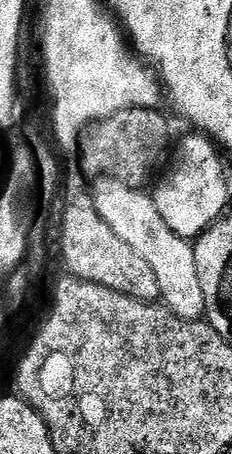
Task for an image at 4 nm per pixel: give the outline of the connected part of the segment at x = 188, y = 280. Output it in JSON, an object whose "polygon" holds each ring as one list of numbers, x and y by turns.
{"polygon":[[103,177,95,180,96,188,90,194,98,209,100,219,154,269,154,277,158,281,159,298,178,317,199,320,204,315,204,298,202,285,198,285,198,269,194,265,194,246,189,240,183,239,178,233,166,225,151,194,135,187,128,187,117,179]]}

